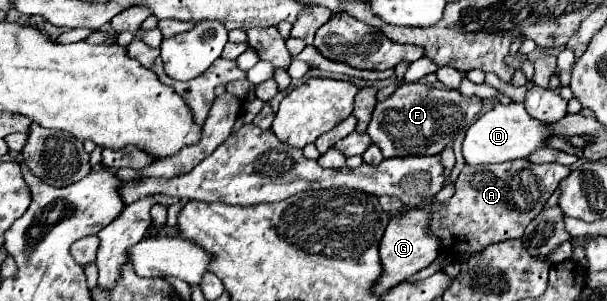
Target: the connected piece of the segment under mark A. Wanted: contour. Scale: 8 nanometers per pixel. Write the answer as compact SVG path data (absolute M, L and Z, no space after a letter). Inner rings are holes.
M512 160L486 166L480 164L480 168L464 164L460 176L456 178L456 192L448 204L430 204L430 230L442 238L442 252L448 254L482 252L494 242L522 238L528 222L532 222L542 212L544 202L568 174L568 166L528 164L528 160Z

